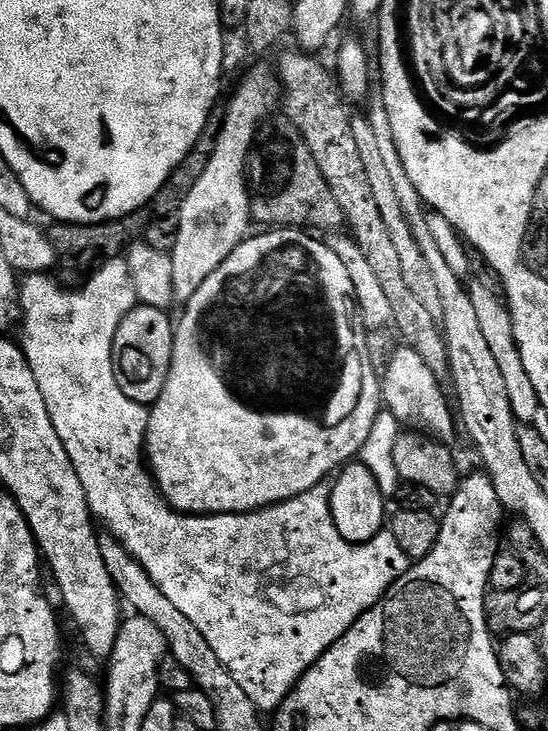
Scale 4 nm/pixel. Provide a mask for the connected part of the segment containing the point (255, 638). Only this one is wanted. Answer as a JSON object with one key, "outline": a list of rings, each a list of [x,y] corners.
{"outline":[[[112,258],[104,262],[104,265],[102,264],[95,269],[97,272],[85,282],[84,288],[78,289],[77,292],[64,292],[63,286],[58,281],[51,280],[51,275],[48,274],[29,275],[25,279],[28,281],[25,284],[23,281],[19,285],[18,299],[22,309],[22,325],[24,324],[24,340],[22,339],[24,357],[28,359],[28,365],[34,370],[34,378],[42,390],[42,398],[46,398],[46,410],[50,410],[50,422],[54,422],[54,430],[58,430],[58,438],[62,438],[62,446],[66,446],[66,454],[70,454],[70,462],[82,482],[82,490],[86,490],[88,509],[91,510],[93,517],[97,521],[102,520],[109,527],[107,529],[111,535],[115,536],[128,553],[144,567],[150,574],[150,578],[154,578],[158,590],[162,590],[162,594],[166,594],[166,598],[170,598],[170,602],[174,602],[174,606],[178,606],[178,610],[182,610],[182,614],[186,614],[186,618],[190,618],[190,622],[194,622],[194,626],[202,630],[202,638],[210,642],[210,650],[218,654],[222,666],[226,666],[226,670],[234,674],[234,682],[238,682],[238,686],[246,690],[250,702],[254,702],[256,711],[261,714],[275,713],[283,700],[292,693],[294,685],[302,679],[304,671],[319,662],[321,654],[330,646],[334,646],[334,642],[338,642],[338,638],[342,638],[346,630],[350,630],[350,626],[354,626],[356,620],[364,612],[369,612],[383,598],[390,585],[408,571],[410,567],[408,555],[402,550],[402,546],[398,546],[391,530],[378,533],[374,539],[365,544],[346,542],[346,538],[342,538],[342,534],[338,534],[334,526],[334,518],[328,501],[330,488],[327,483],[314,486],[306,494],[296,496],[281,504],[273,504],[271,508],[262,508],[258,512],[239,514],[235,512],[223,514],[181,514],[177,512],[156,487],[156,477],[152,475],[146,463],[149,409],[131,400],[122,390],[122,386],[118,386],[114,366],[112,351],[116,331],[122,318],[130,314],[132,308],[137,307],[138,297],[132,289],[128,265],[123,259]]]}

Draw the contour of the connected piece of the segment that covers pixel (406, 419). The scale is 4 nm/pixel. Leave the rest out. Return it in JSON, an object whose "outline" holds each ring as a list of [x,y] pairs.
{"outline":[[[411,350],[396,352],[388,369],[382,372],[382,404],[385,409],[393,412],[394,418],[399,420],[405,429],[415,430],[427,434],[440,442],[452,442],[458,432],[458,424],[454,419],[454,412],[448,409],[448,400],[440,389],[441,381],[418,358],[418,354]]]}

